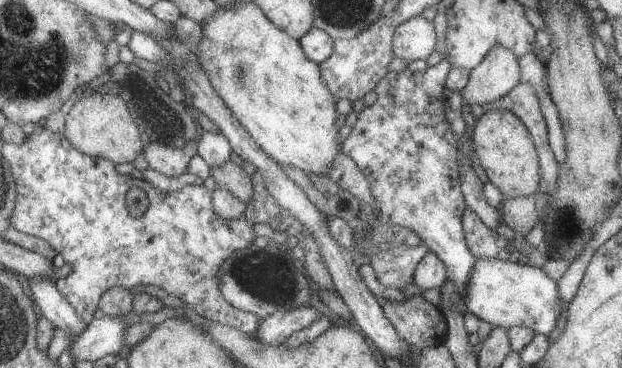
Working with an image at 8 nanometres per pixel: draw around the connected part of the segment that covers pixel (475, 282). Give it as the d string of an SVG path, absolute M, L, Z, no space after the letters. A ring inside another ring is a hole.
M477 258L462 296L467 311L492 327L528 327L546 335L554 328L561 306L556 283L541 269L497 258Z

